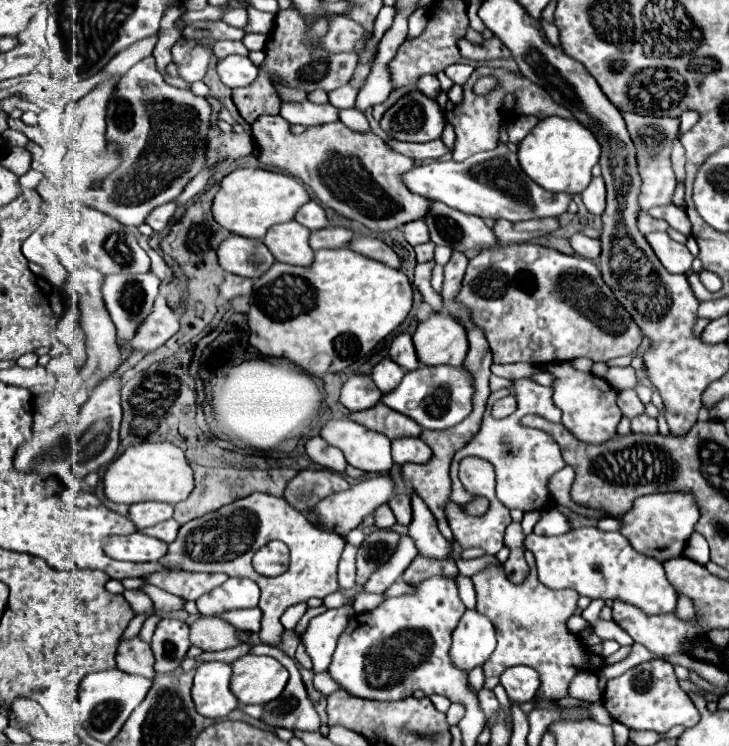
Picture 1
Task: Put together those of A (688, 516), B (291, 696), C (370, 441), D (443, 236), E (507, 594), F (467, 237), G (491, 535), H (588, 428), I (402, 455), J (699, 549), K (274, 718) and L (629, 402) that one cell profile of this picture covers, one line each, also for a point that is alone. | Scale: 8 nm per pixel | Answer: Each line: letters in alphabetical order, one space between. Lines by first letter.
A
B K
C
D F
E
G
H
I
J
L

